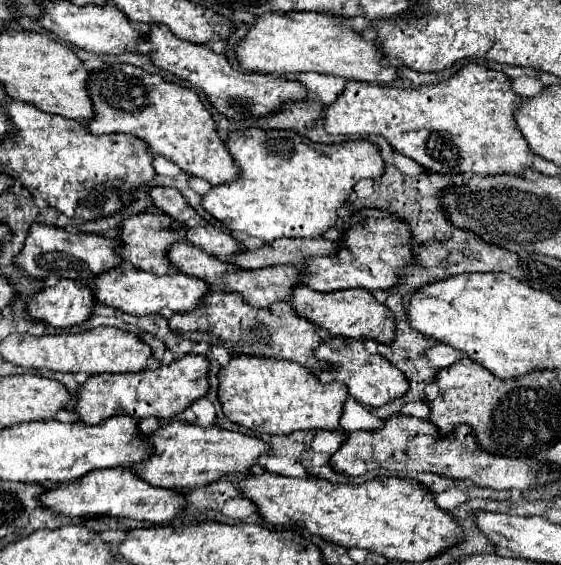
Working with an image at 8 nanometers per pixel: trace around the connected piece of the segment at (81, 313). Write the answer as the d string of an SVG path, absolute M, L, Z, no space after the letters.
M60 280L26 298L26 314L52 328L70 328L92 314L92 290L78 280Z

